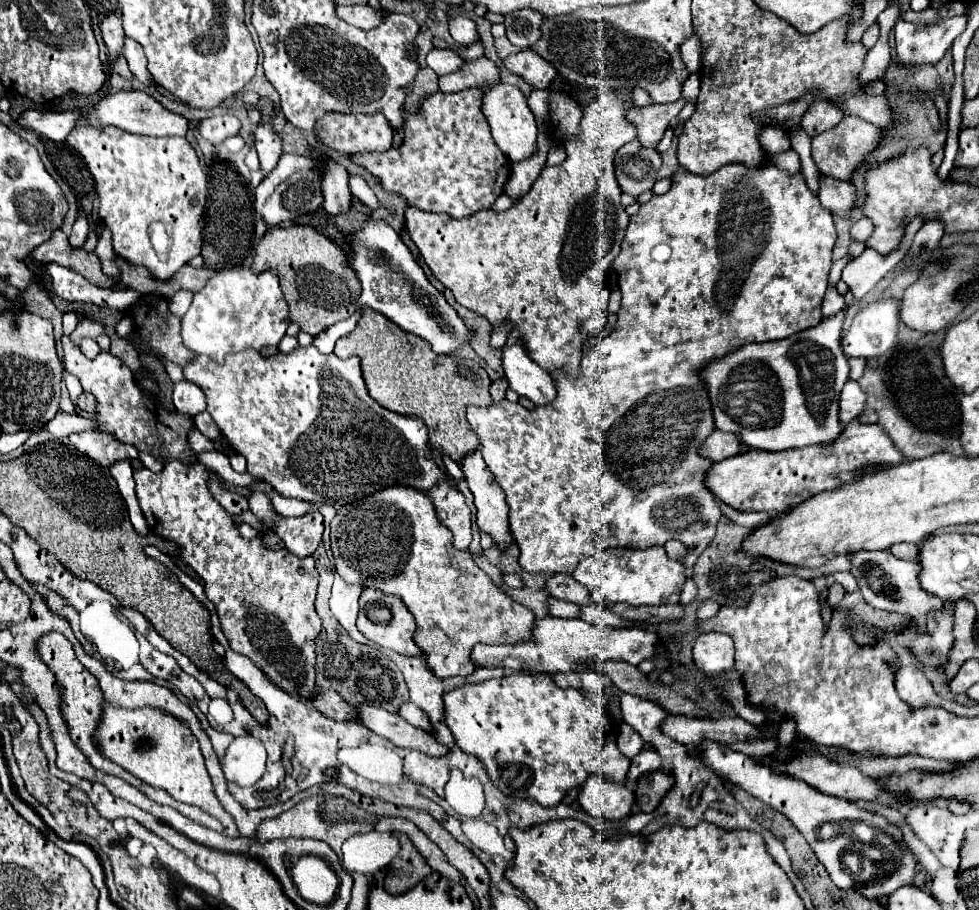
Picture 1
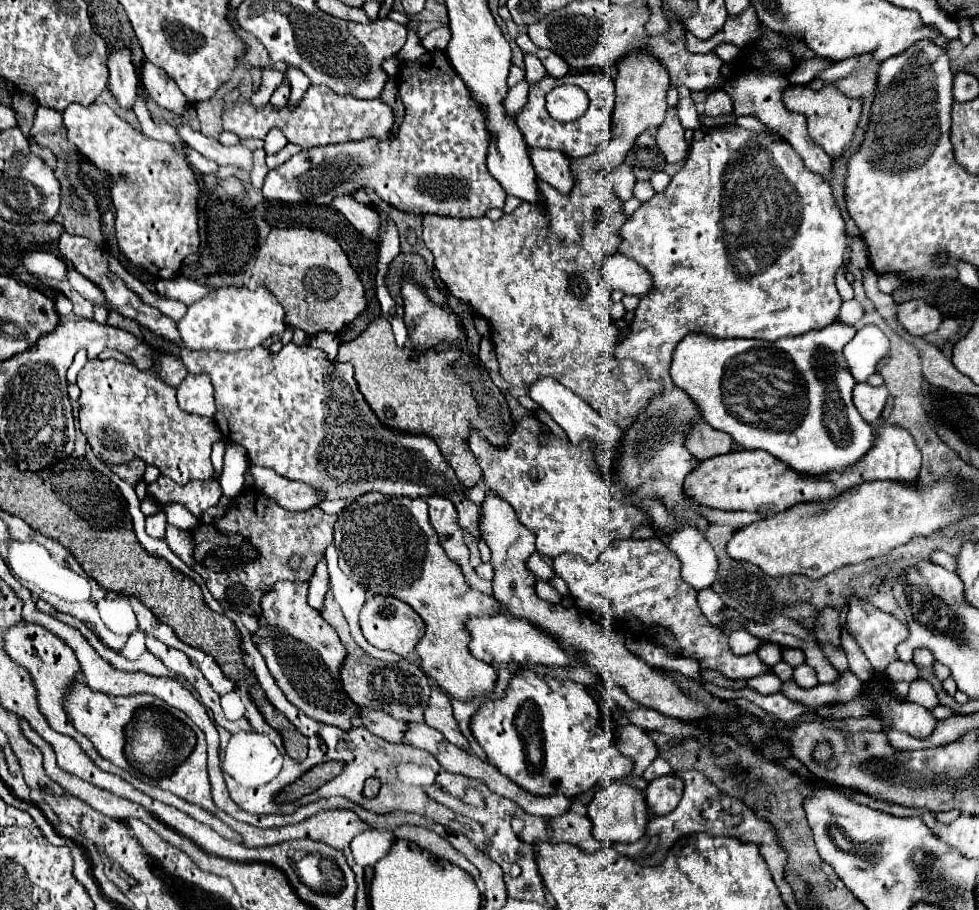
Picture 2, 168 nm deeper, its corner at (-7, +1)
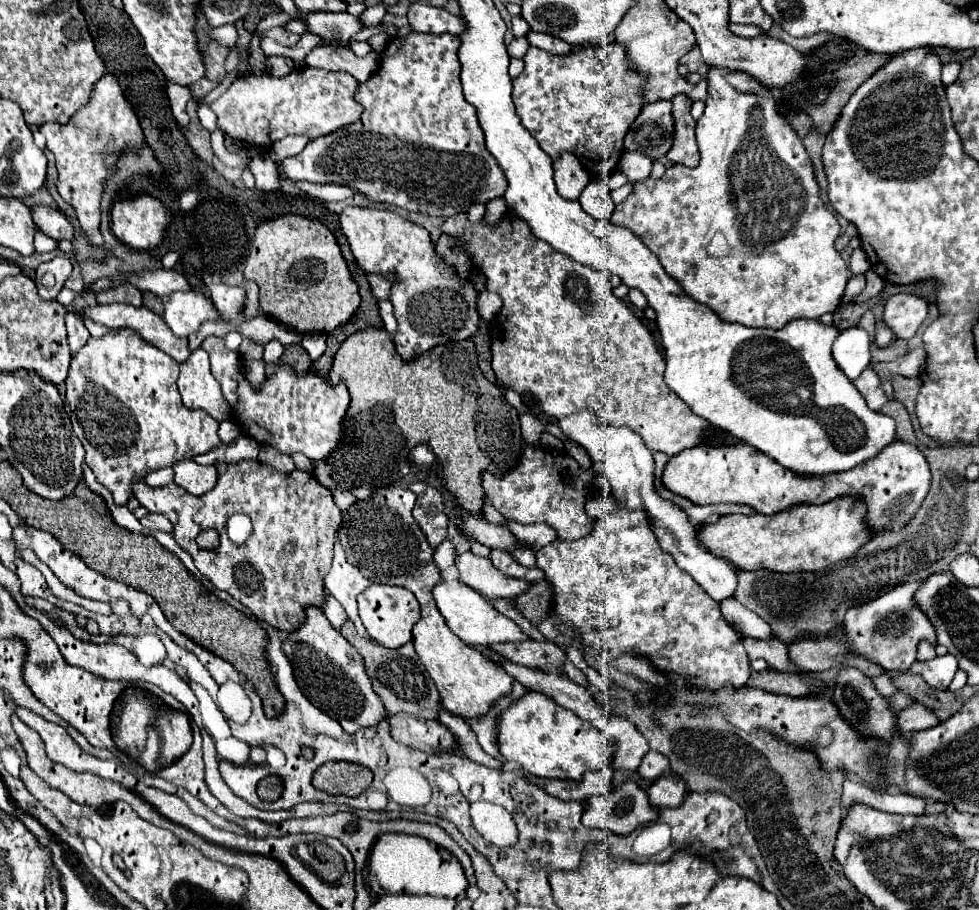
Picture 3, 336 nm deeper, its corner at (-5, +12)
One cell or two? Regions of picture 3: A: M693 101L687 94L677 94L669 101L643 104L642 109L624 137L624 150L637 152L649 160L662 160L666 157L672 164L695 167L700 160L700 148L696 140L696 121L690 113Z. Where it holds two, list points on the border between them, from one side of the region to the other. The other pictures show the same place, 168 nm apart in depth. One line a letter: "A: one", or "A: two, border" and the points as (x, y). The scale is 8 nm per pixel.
A: two, border (670, 99), (673, 133), (665, 156)

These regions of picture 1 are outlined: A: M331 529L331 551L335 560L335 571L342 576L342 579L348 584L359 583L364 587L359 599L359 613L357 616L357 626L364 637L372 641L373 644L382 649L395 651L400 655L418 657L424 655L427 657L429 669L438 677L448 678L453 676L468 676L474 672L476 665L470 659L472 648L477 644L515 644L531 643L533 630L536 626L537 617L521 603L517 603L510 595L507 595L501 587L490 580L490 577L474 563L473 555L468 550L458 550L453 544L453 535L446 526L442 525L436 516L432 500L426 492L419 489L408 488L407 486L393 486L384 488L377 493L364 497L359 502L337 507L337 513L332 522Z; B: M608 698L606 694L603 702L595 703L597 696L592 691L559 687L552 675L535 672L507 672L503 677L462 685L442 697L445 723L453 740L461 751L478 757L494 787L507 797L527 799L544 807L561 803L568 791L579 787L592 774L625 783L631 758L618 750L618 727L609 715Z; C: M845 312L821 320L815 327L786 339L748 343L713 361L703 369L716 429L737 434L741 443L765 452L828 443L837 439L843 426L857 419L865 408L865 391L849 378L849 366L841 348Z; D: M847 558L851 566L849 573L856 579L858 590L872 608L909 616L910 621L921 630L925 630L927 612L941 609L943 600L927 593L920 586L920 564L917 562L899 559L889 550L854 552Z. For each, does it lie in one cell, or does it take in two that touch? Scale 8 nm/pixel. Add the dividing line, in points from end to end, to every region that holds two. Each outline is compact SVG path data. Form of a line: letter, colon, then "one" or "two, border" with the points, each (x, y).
A: two, border (364, 588), (372, 586), (399, 598), (415, 620), (413, 640), (423, 653)
B: one
C: two, border (849, 378), (843, 384), (838, 397), (838, 420), (843, 425)
D: one

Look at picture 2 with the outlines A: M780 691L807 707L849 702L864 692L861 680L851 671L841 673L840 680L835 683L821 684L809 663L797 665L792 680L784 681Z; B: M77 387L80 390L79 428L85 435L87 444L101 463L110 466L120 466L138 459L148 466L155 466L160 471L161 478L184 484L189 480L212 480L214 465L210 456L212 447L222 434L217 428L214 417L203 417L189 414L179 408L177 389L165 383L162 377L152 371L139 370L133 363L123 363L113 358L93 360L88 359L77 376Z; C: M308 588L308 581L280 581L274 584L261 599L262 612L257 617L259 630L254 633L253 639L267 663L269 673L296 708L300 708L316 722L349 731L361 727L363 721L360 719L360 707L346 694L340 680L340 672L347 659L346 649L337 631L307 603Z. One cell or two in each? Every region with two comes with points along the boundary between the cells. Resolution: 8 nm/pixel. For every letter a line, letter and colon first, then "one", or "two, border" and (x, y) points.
A: two, border (792, 680), (804, 688), (809, 688), (819, 683)
B: one
C: one

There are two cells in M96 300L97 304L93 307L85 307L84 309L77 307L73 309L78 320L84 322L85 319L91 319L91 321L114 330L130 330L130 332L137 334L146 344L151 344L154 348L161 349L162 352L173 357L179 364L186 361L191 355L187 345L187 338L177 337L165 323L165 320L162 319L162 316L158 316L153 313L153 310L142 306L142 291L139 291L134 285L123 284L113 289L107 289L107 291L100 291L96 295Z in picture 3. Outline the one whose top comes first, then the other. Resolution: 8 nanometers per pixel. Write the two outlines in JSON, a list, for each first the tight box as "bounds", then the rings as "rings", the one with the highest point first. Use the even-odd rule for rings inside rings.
[{"bounds":[96,284,142,307],"rings":[[[131,284],[119,285],[107,291],[100,291],[96,295],[97,304],[106,305],[110,303],[127,303],[134,307],[142,306],[142,291]]]},{"bounds":[73,303,191,364],"rings":[[[110,303],[106,305],[96,304],[93,307],[85,307],[84,309],[77,307],[73,309],[73,311],[78,317],[78,320],[82,322],[84,322],[85,319],[91,319],[91,321],[95,321],[114,330],[130,330],[130,332],[137,334],[146,344],[151,344],[154,348],[161,349],[162,352],[173,357],[179,364],[186,361],[191,355],[187,345],[187,338],[177,337],[177,335],[171,331],[170,327],[168,327],[167,323],[165,323],[165,320],[162,319],[162,316],[158,316],[153,313],[153,310],[149,310],[145,306],[134,307],[127,303]]]}]

